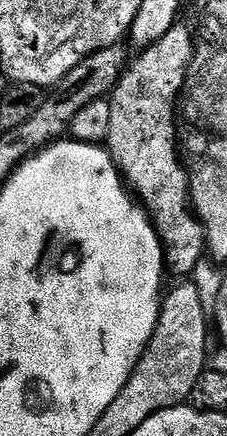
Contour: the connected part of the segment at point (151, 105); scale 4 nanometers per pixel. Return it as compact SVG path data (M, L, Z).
M177 23L172 27L161 41L156 41L154 45L143 48L136 56L129 62L128 67L124 70L124 75L119 79L118 85L109 96L110 103L110 128L105 139L107 154L111 155L112 162L116 164L117 172L124 175L123 182L129 183L131 194L135 196L141 207L144 208L147 218L151 219L153 227L156 229L156 234L160 236L160 241L164 245L164 261L169 272L172 271L176 277L188 277L192 270L199 265L203 259L206 259L206 244L204 241L204 227L200 224L200 218L197 217L196 212L192 209L192 194L190 193L190 185L188 184L188 168L185 160L182 158L181 148L178 146L178 106L179 98L183 94L185 79L189 73L189 66L192 64L193 53L195 51L195 36L192 29L188 29L183 23Z

